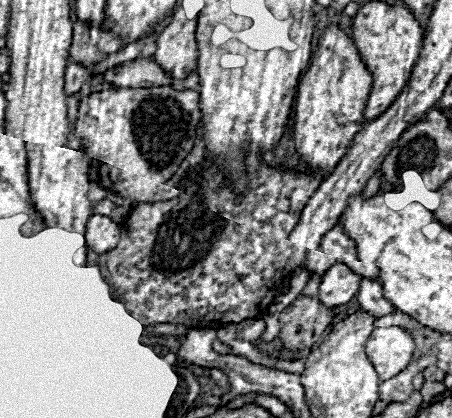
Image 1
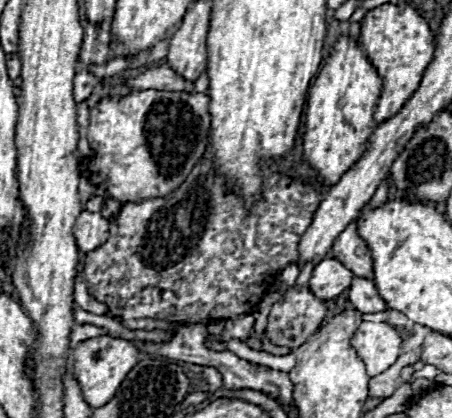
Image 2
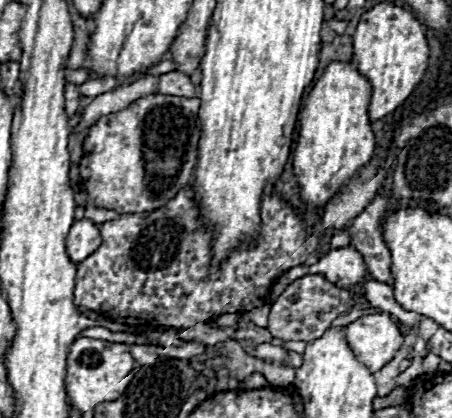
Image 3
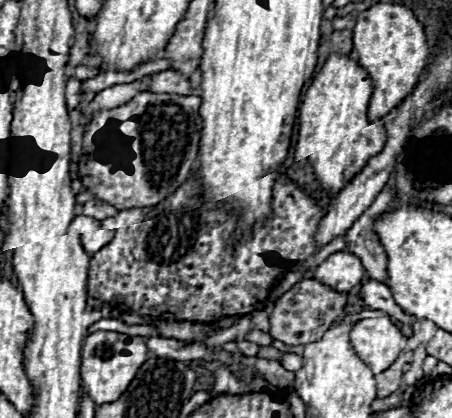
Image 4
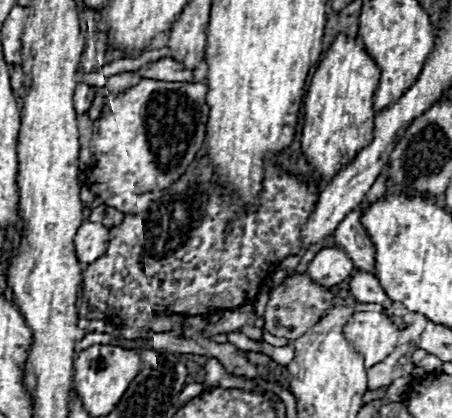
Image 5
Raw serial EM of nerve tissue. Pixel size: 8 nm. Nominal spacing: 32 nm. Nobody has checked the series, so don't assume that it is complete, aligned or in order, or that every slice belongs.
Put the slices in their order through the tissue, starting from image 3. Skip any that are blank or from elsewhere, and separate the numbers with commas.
3, 4, 5, 2, 1

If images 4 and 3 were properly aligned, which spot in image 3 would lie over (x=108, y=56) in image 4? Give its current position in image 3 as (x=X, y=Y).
(x=108, y=58)

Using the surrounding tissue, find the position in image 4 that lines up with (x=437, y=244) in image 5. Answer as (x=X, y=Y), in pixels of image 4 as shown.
(x=445, y=251)

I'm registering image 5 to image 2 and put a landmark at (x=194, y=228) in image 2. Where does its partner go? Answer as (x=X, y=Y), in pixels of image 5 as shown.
(x=193, y=218)

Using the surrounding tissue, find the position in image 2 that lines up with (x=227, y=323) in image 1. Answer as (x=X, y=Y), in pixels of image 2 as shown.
(x=217, y=319)

